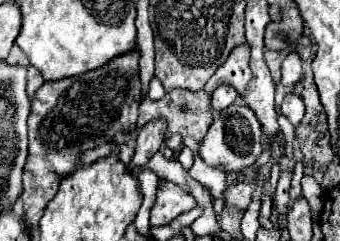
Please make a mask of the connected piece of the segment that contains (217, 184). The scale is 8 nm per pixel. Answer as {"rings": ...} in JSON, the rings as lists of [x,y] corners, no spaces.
{"rings":[[[184,138],[184,144],[194,150],[194,166],[188,170],[188,174],[198,180],[214,198],[224,198],[226,192],[226,172],[220,168],[212,168],[204,164],[204,160],[198,156],[198,142],[192,138]]]}

